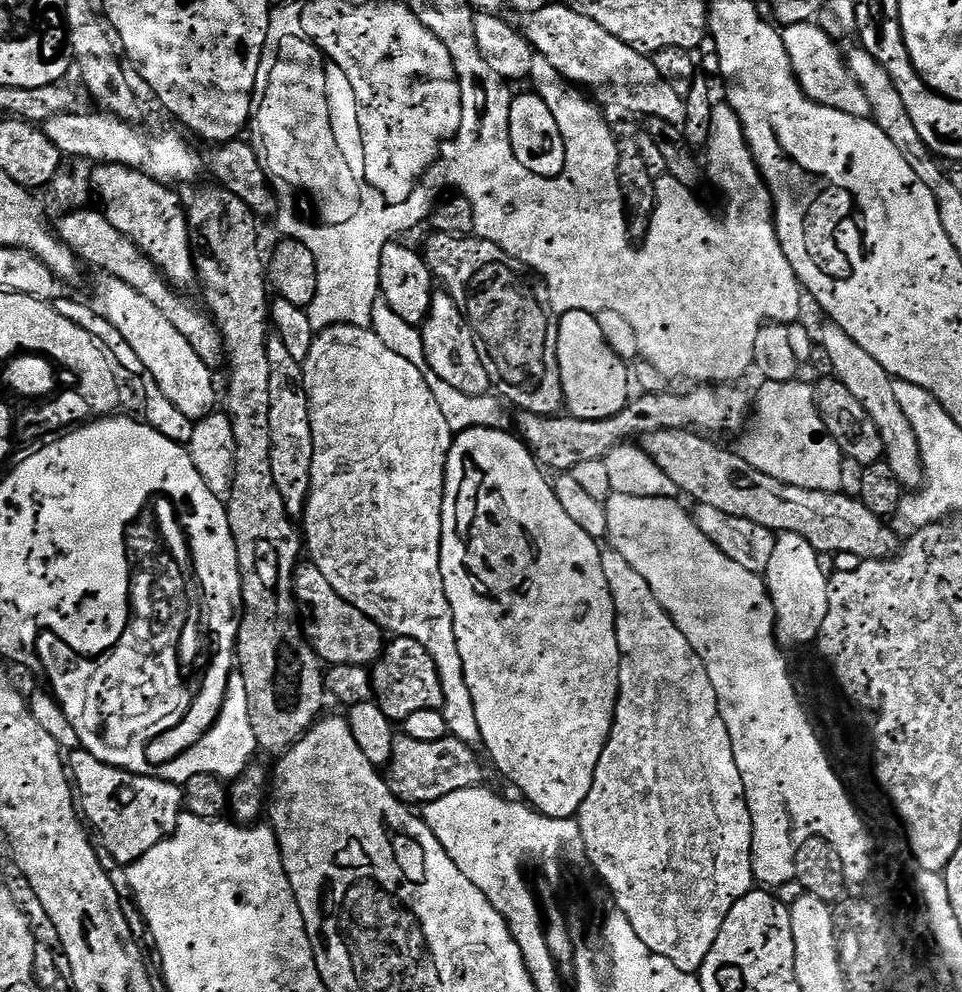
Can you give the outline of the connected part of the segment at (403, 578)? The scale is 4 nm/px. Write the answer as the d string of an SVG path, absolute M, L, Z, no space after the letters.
M341 324L338 328L328 328L317 335L310 346L310 354L303 360L304 379L302 381L308 395L308 413L310 414L310 434L314 438L314 458L310 468L310 490L308 500L304 504L302 517L302 540L306 545L307 559L322 575L326 582L350 602L362 614L366 614L374 623L384 629L385 633L399 638L405 636L414 642L422 642L434 658L434 666L442 682L442 696L444 698L443 713L446 726L451 735L457 736L462 742L473 746L480 744L478 730L478 714L474 714L474 698L470 698L470 686L466 686L466 674L462 666L462 654L458 654L458 642L454 638L454 614L450 610L450 602L446 598L446 586L442 582L442 566L440 565L440 551L442 550L442 502L444 501L444 483L446 482L446 466L448 455L452 449L454 434L450 426L446 426L446 414L442 414L442 406L438 406L438 398L430 390L424 377L424 369L414 366L414 362L406 362L378 338L378 334L371 328L355 328Z

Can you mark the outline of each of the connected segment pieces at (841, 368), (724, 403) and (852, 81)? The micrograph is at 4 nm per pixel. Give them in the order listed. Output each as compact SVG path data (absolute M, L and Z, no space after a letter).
M831 322L825 325L824 333L818 336L818 343L830 354L834 364L833 377L840 380L842 386L846 386L846 390L850 390L850 394L854 394L854 398L862 402L866 414L874 418L874 426L878 426L884 439L886 463L890 466L890 470L894 470L901 485L908 490L919 489L924 482L924 463L920 457L920 443L913 427L910 426L909 419L894 398L891 374L882 370L882 365L867 350L862 350L862 346L858 346L858 342L854 342L854 338L850 338L850 334L842 330L842 326Z
M716 382L711 386L693 387L693 392L684 392L681 396L675 396L672 392L652 392L649 396L640 396L629 399L627 408L623 408L614 418L605 420L579 420L567 414L559 416L539 416L533 412L520 412L517 415L515 431L521 440L528 445L528 449L537 461L545 469L551 470L556 474L571 473L574 466L582 462L594 462L608 457L611 452L622 444L635 441L637 438L643 438L646 434L654 434L654 430L663 428L673 428L686 432L698 432L701 436L709 438L719 437L719 432L741 433L749 423L752 413L752 398L734 384Z
M819 23L789 24L783 29L782 35L792 69L796 71L796 81L811 100L830 106L834 110L842 110L842 114L871 117L870 98L866 98L862 86L848 69L842 52L836 49L837 41L829 36Z

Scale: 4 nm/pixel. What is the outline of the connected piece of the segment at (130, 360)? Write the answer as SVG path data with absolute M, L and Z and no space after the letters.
M59 300L55 301L54 306L58 310L58 314L62 314L62 318L66 318L69 322L74 322L74 326L82 326L82 330L94 334L94 338L98 338L108 347L108 353L112 355L112 359L123 371L125 368L126 371L133 372L134 375L144 379L144 413L142 416L146 423L154 430L158 430L158 434L162 434L162 438L170 438L170 442L187 446L190 438L194 438L194 421L186 418L186 414L182 414L182 410L178 410L178 406L174 406L174 402L170 402L170 398L166 398L166 394L162 394L162 390L158 390L158 382L154 382L154 378L148 375L146 366L142 366L142 362L138 362L138 354L134 354L130 342L126 342L126 338L122 338L122 334L118 334L116 327L91 303L88 305L83 304L80 300Z

